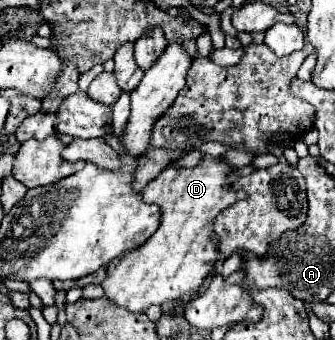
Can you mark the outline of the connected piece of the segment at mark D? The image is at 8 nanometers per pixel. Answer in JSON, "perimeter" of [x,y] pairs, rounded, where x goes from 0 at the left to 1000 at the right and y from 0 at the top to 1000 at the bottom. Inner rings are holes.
{"perimeter":[[[612,459],[582,494],[499,488],[433,547],[421,582],[481,612],[481,665],[421,729],[379,741],[379,753],[355,765],[331,765],[319,782],[319,812],[301,841],[331,894],[391,918],[439,918],[451,894],[516,888],[564,865],[576,876],[594,859],[606,818],[654,753],[636,709],[642,641],[731,576],[731,565],[684,559],[684,500],[690,494],[654,465]]]}

